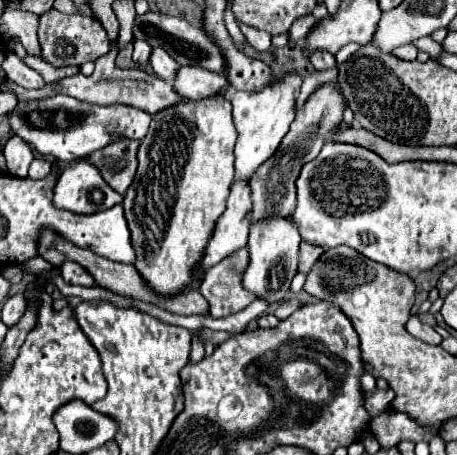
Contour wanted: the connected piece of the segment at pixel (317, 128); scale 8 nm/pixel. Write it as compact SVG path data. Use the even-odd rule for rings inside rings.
M331 85L319 87L307 99L307 103L301 107L295 121L291 123L289 133L283 137L281 147L275 151L275 155L271 159L267 159L257 169L257 173L249 181L251 199L253 199L253 211L251 211L253 223L257 223L257 219L265 219L265 215L291 215L293 213L293 209L295 209L295 179L299 177L301 167L319 155L319 151L327 139L327 133L341 123L343 107L345 107L343 95L335 93Z

